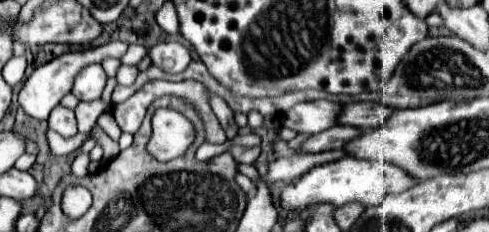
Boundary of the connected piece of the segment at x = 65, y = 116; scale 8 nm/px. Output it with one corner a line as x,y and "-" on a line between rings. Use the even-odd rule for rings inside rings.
57,105
51,111
49,117
49,129
59,133
61,137
73,137
77,135
77,121
75,121
75,113
71,109
65,109
61,105

